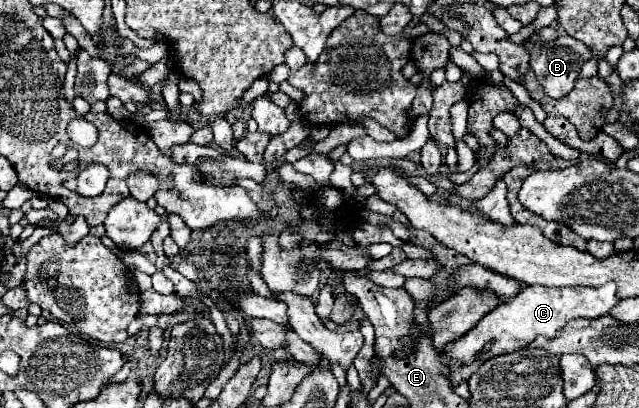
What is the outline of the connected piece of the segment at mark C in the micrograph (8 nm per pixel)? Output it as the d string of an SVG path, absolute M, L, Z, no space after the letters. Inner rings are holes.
M606 283L602 287L540 287L540 285L526 285L518 297L514 297L512 301L492 309L490 313L486 313L480 323L468 331L464 337L460 337L458 341L452 341L444 347L444 351L454 357L460 359L464 365L462 367L452 367L450 369L450 381L452 385L458 385L462 379L468 379L472 373L478 371L478 367L482 365L482 361L502 355L502 353L512 353L518 347L526 345L528 341L536 339L538 335L544 337L556 337L556 333L560 333L560 329L572 321L572 319L596 319L602 315L608 315L612 311L612 307L618 303L620 299L616 297L616 283ZM494 339L494 347L490 349L488 355L484 355L480 361L476 361L476 355L480 353L480 349Z

